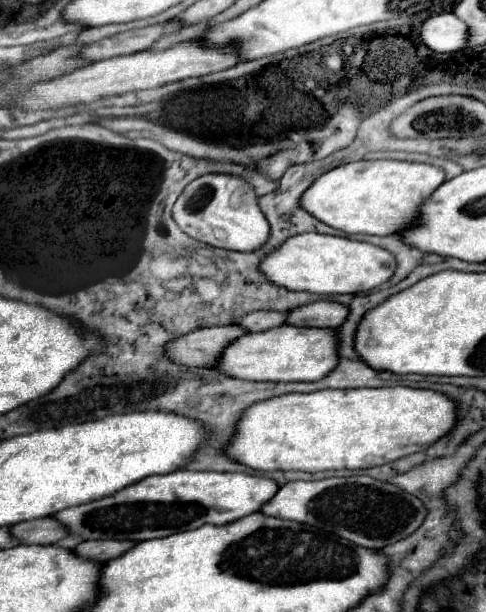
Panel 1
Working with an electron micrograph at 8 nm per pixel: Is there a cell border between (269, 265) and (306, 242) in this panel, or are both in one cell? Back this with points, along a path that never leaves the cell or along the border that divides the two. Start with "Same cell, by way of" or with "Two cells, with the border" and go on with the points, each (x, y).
Same cell, by way of (291, 245)

